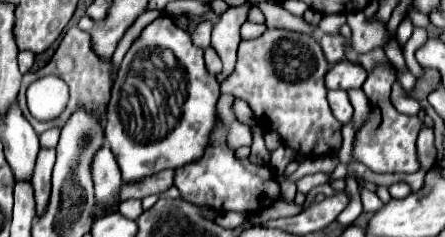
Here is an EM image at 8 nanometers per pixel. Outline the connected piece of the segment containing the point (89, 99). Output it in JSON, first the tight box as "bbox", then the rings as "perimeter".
{"bbox":[19,27,111,135],"perimeter":[[[71,27],[65,37],[61,39],[61,45],[59,49],[55,51],[55,55],[51,57],[51,61],[41,69],[41,75],[57,75],[59,79],[63,79],[67,85],[69,85],[69,103],[65,107],[65,111],[57,117],[57,119],[51,119],[51,121],[39,121],[39,119],[33,119],[33,115],[29,113],[27,109],[27,103],[25,103],[25,89],[31,85],[33,81],[33,75],[27,73],[23,75],[23,81],[21,81],[21,91],[19,91],[19,105],[21,105],[21,111],[23,115],[27,117],[27,121],[33,125],[33,129],[41,135],[45,129],[49,127],[63,127],[65,121],[69,119],[69,115],[73,111],[77,111],[79,107],[87,105],[95,111],[95,113],[103,113],[105,107],[107,107],[107,101],[111,97],[111,61],[101,61],[97,55],[93,55],[91,51],[91,45],[89,45],[89,33],[81,31],[79,27]]]}

